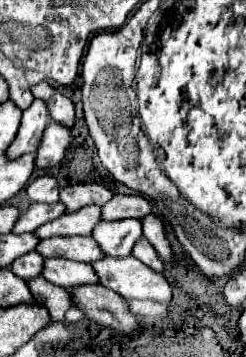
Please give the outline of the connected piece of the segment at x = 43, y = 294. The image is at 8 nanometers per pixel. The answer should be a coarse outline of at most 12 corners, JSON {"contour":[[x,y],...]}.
{"contour":[[43,276],[27,282],[37,302],[47,306],[53,322],[77,308],[67,288]]}

